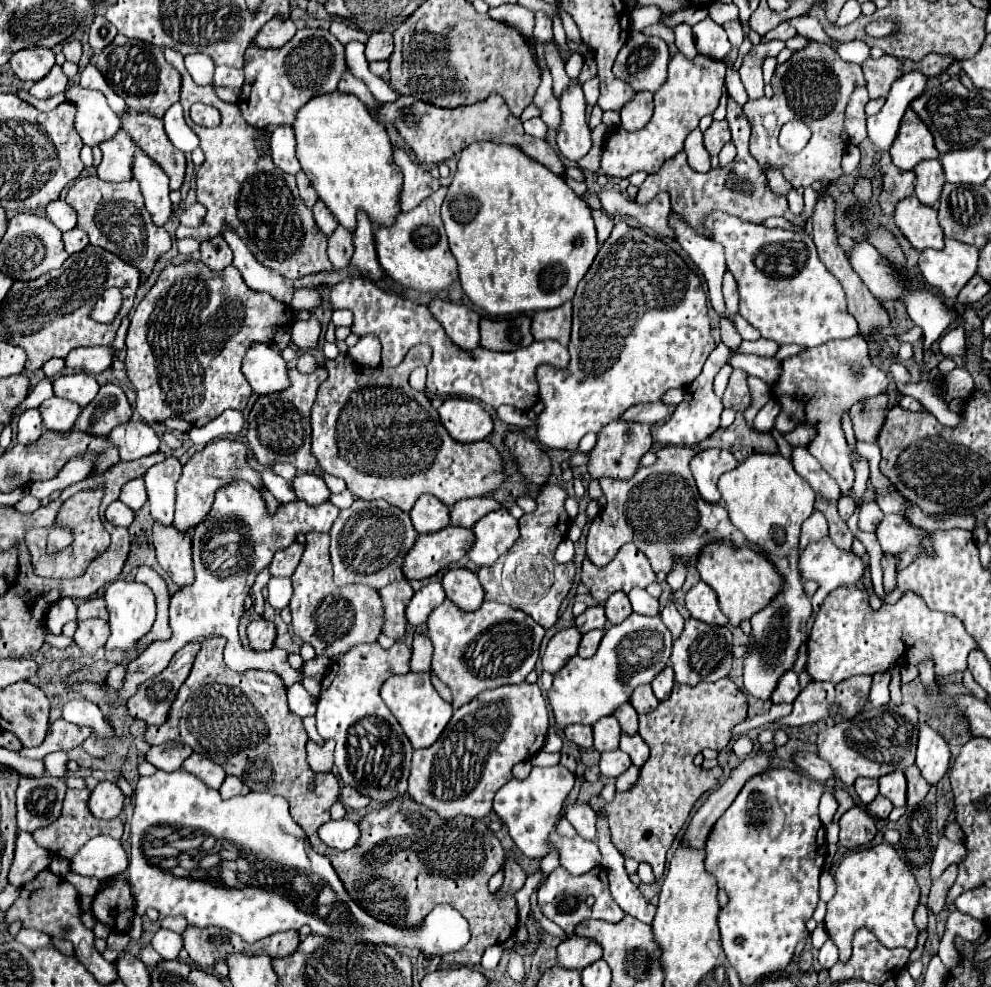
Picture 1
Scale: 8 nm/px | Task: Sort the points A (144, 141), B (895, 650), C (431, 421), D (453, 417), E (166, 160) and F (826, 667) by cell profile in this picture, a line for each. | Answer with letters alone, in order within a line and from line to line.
A E
B F
C
D

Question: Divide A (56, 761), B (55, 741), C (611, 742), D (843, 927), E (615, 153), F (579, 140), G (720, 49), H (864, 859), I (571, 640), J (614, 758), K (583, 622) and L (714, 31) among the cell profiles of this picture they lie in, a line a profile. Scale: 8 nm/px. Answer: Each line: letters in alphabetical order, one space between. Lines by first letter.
A
B
C
D H
E
F
G L
I
J
K

